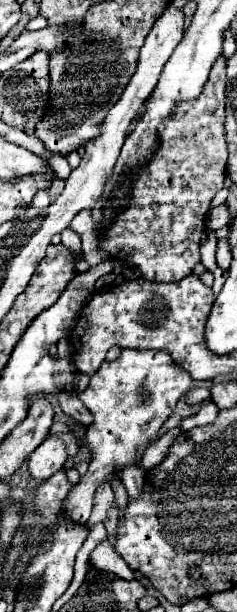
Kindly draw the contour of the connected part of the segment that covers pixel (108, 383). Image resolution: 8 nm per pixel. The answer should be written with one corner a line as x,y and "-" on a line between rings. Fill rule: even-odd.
122,349
118,359
100,365
96,375
90,377
90,385
78,395
92,413
94,423
86,427
86,445
92,453
90,469
68,497
68,515
72,519
80,519
80,523
88,521
96,487
102,481
120,479
126,467
138,465
138,449
156,439
160,427
190,387
192,379
188,371
172,363
168,351

